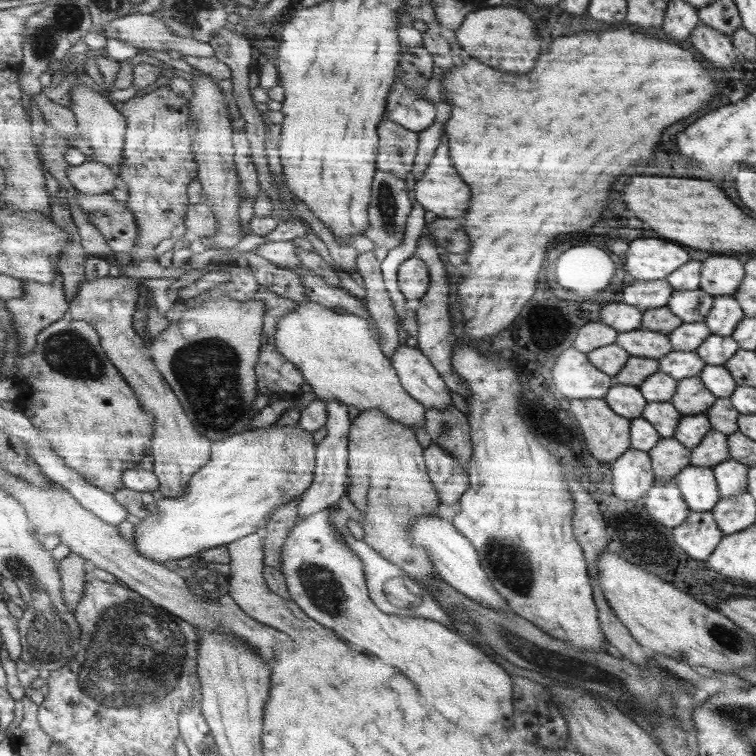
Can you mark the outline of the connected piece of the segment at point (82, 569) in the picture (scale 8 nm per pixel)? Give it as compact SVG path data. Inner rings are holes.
M74 553L60 562L62 581L64 581L64 597L66 605L77 613L77 608L85 598L87 584L91 579L90 569L92 565L88 560Z

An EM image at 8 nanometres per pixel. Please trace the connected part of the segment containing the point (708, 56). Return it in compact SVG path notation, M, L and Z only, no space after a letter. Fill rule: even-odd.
M698 24L689 38L692 46L698 50L699 54L702 54L704 62L712 62L708 64L710 68L718 72L728 72L730 66L736 62L737 56L730 35Z

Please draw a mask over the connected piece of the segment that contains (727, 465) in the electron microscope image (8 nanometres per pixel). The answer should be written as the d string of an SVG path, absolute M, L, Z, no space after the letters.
M728 458L711 469L717 475L722 497L736 497L747 492L749 466Z

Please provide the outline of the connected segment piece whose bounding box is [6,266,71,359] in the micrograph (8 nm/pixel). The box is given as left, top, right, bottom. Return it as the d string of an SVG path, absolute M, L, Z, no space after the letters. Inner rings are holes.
M60 266L56 267L56 270L58 270L58 277L54 279L54 283L40 283L25 280L28 281L26 283L25 296L20 299L6 301L8 310L12 312L12 316L16 320L16 326L18 326L18 338L22 340L22 351L24 354L21 359L26 358L30 354L34 354L36 352L36 346L38 346L40 333L46 330L48 326L52 326L62 320L66 316L66 312L71 310L71 302L68 300L64 286L64 274Z

